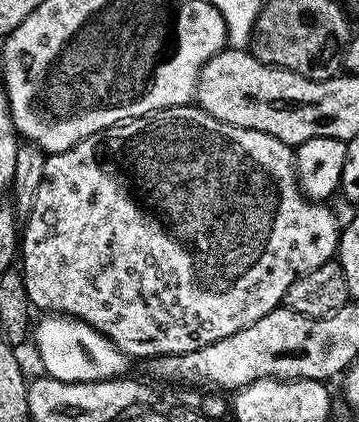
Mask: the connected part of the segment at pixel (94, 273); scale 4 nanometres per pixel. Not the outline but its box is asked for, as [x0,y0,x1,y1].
[21,104,341,360]

